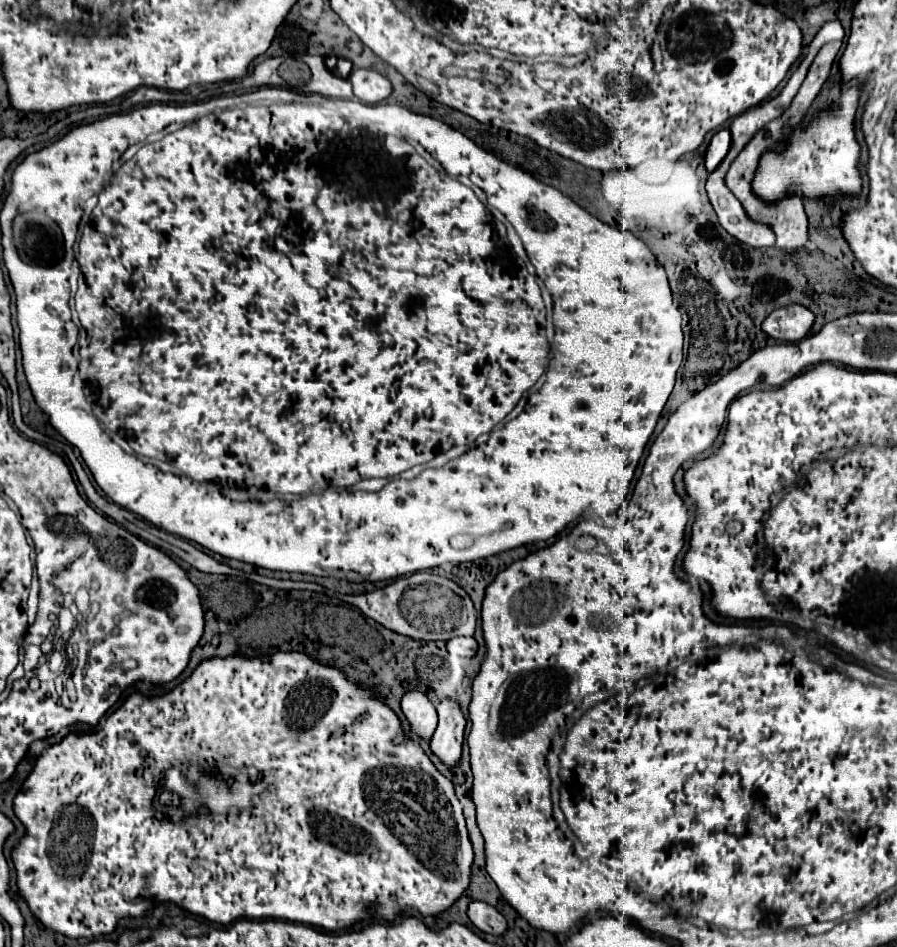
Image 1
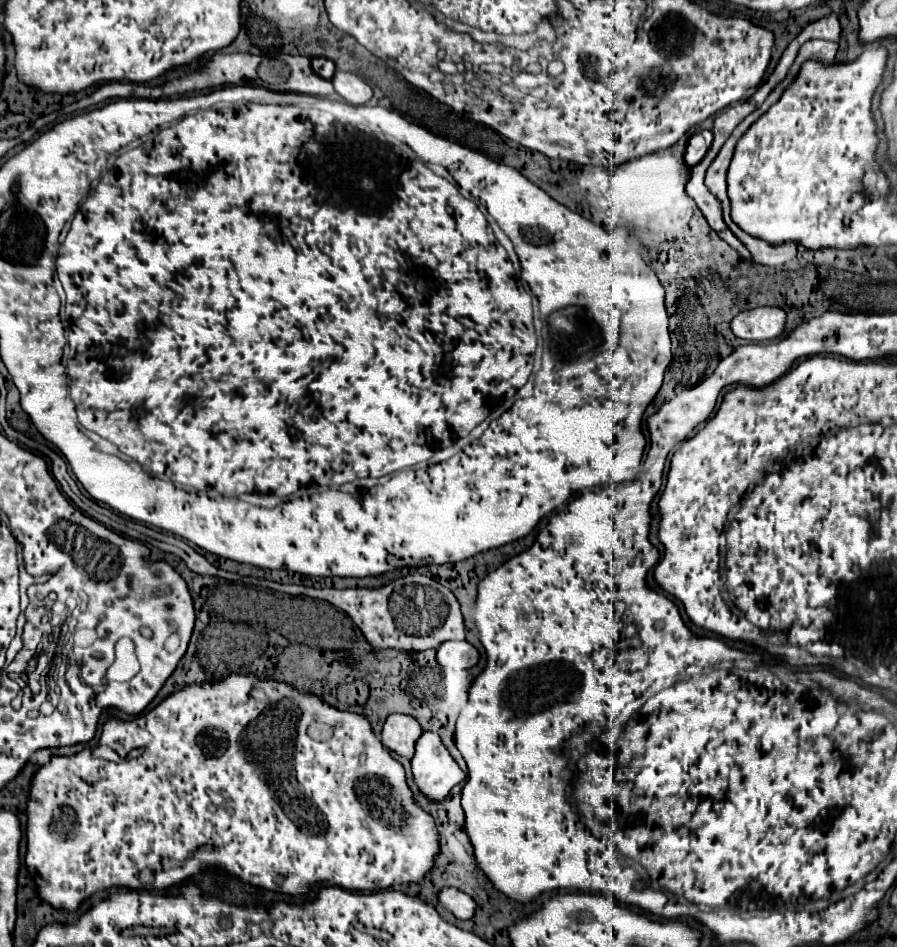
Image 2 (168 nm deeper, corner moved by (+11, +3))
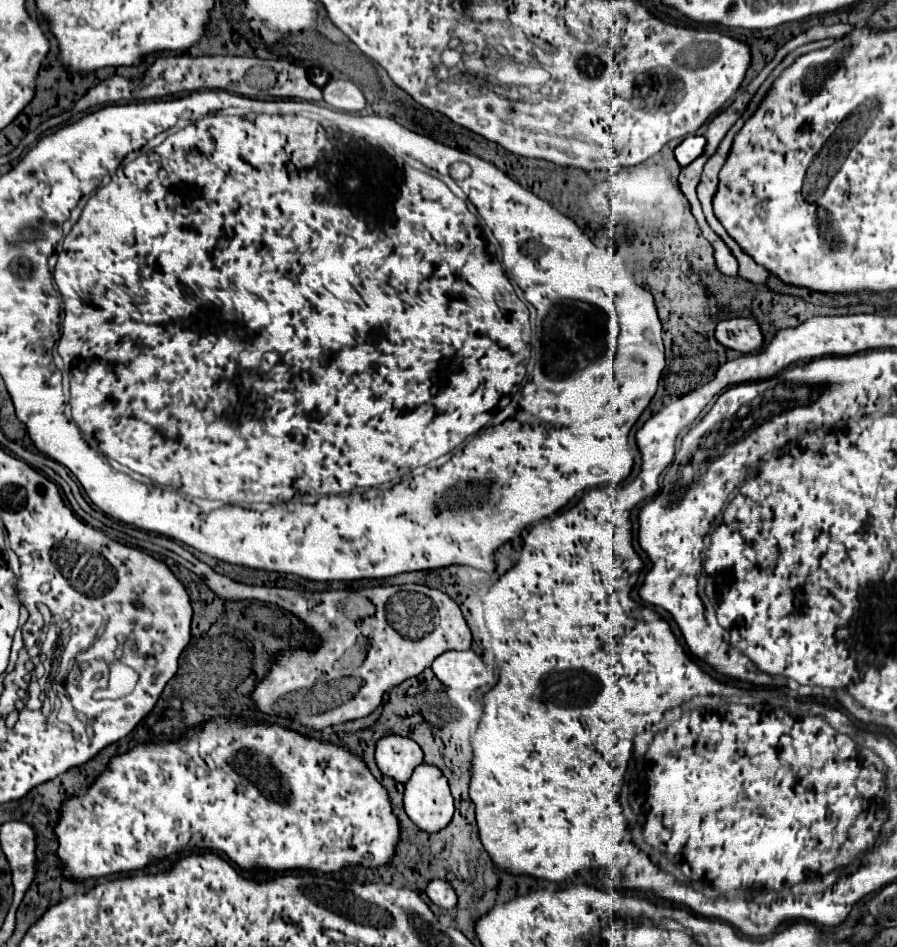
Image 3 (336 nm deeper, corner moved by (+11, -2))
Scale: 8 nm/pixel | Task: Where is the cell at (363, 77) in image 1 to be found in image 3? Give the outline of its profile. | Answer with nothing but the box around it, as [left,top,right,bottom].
[322,79,366,113]

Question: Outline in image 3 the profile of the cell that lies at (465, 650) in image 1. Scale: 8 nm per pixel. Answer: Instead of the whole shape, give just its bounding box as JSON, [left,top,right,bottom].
[432,649,486,689]

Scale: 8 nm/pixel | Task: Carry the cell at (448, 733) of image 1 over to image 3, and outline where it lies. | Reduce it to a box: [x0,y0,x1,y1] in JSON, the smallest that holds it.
[404,763,454,833]

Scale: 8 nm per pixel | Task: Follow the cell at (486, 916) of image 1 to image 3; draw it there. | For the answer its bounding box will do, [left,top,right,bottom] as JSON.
[426,879,456,909]

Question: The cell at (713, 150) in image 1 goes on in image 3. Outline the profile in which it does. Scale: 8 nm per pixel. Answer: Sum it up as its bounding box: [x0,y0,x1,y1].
[674,135,706,167]

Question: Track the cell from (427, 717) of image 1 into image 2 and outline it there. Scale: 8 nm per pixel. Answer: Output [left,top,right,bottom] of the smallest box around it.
[382,712,422,758]

